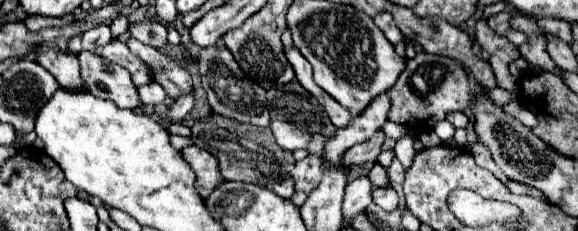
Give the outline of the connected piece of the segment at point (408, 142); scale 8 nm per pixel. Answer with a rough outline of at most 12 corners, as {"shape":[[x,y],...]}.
{"shape":[[401,138],[395,156],[409,170],[415,156],[415,138]]}

